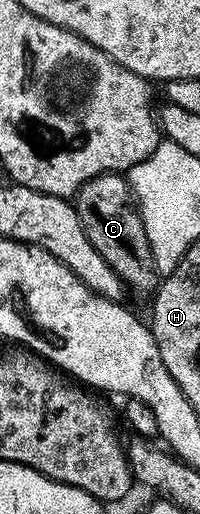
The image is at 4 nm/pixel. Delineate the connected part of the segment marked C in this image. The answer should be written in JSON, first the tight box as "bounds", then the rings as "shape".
{"bounds":[74,173,160,293],"shape":[[[116,173],[97,175],[77,190],[74,206],[84,225],[87,239],[107,264],[120,275],[125,286],[132,292],[152,293],[159,287],[160,277],[149,261],[151,251],[145,233],[145,225],[139,210],[132,209],[132,193],[127,183]]]}

